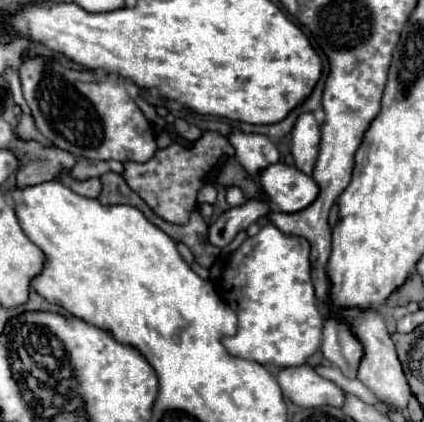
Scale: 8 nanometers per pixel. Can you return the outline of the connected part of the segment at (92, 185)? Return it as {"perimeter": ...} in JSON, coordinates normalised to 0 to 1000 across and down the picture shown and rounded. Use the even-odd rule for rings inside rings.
{"perimeter":[[[144,405],[144,410],[139,410],[139,424],[144,424],[144,434],[153,434],[167,453],[177,453],[177,457],[186,457],[186,462],[200,462],[200,467],[233,467],[233,453],[238,453],[238,429],[233,429],[233,424],[177,429],[163,405]]]}

